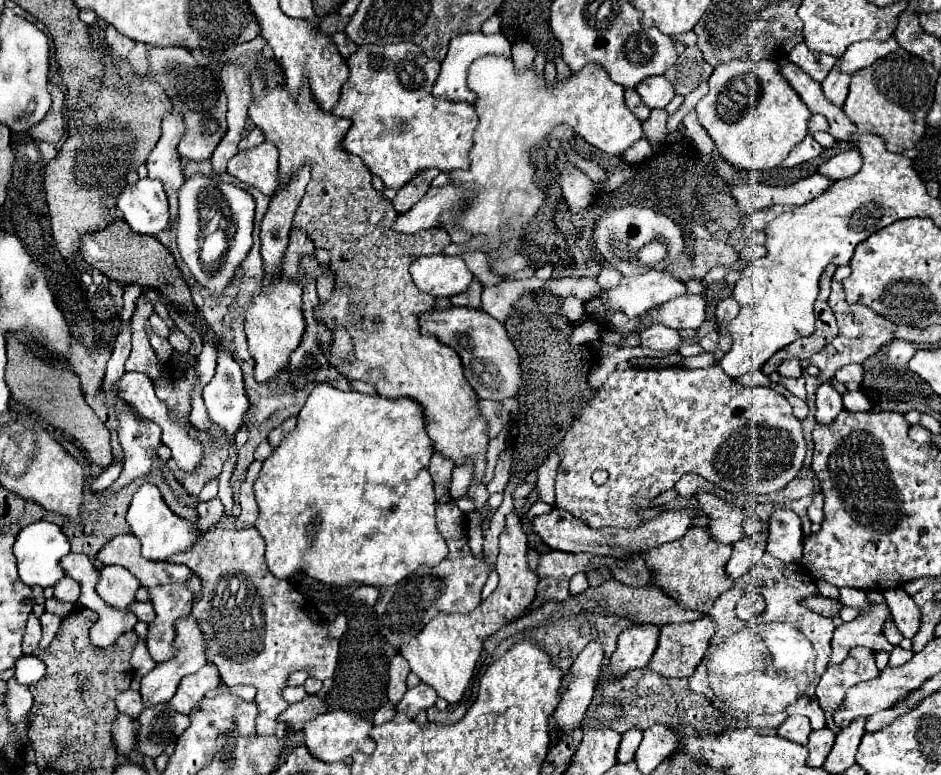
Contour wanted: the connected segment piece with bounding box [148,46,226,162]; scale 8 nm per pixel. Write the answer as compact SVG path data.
M150 48L150 74L164 86L170 102L184 114L186 134L178 144L178 154L188 162L208 160L226 134L226 94L218 76L196 64L194 56L186 48Z

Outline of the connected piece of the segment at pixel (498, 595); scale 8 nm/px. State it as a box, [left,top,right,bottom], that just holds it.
[400,514,538,704]

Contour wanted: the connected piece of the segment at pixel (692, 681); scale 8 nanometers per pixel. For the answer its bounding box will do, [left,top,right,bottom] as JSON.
[688,554,834,730]

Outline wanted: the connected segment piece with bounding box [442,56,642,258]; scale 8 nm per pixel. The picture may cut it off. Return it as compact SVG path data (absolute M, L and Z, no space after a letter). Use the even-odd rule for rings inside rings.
M482 56L470 66L468 88L478 94L474 102L480 118L476 126L476 146L470 152L470 168L452 170L450 180L464 180L462 186L472 188L476 196L460 216L444 214L442 222L446 226L456 224L470 234L484 234L490 240L490 254L494 254L500 240L506 242L494 258L506 258L518 252L522 228L526 228L528 220L544 204L546 194L534 182L530 152L546 140L554 126L570 124L586 142L612 156L624 156L624 152L642 138L642 122L626 108L624 88L614 84L598 64L586 64L568 80L546 88L544 78L538 78L534 68L516 74L512 60L504 56ZM472 180L486 180L486 184L474 184Z

